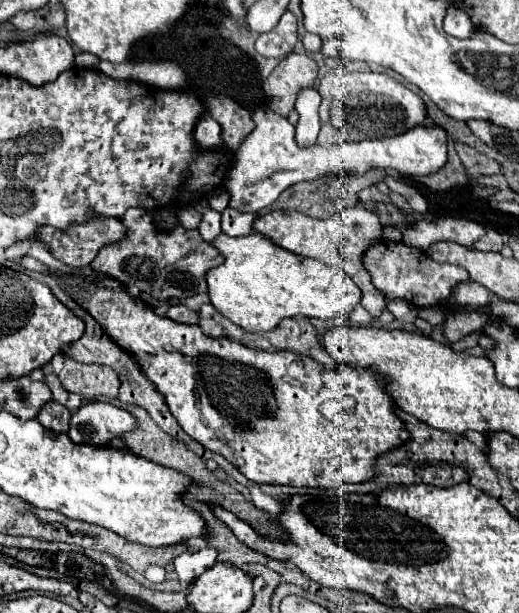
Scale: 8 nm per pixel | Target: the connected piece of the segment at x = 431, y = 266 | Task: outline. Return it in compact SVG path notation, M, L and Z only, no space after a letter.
M380 241L368 249L364 253L364 267L370 271L372 283L386 295L386 299L402 299L416 307L444 307L452 287L468 279L468 273L462 267L440 265L416 247L390 241Z

